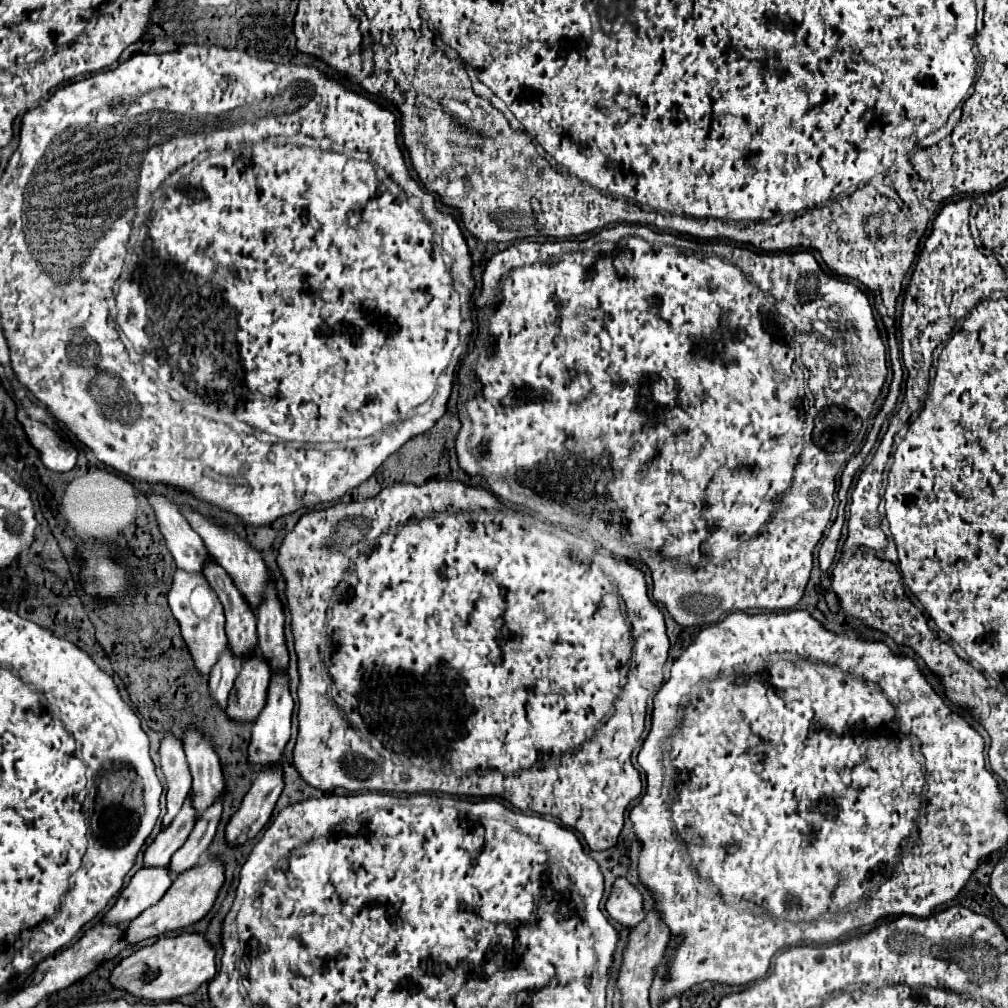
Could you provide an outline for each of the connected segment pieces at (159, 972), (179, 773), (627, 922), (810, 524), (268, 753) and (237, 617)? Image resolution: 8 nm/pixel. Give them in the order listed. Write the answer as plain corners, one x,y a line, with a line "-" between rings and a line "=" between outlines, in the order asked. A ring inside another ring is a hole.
200,933
162,937
126,959
128,961
124,963
124,967
118,963
118,967
112,971
110,981
120,989
130,991
138,999
148,1001
172,1001
176,997
194,993
202,983
206,983
206,979
210,981
216,975
216,947
208,941
206,935
-
120,971
124,971
124,975
120,975
=
160,735
160,769
166,777
168,783
168,795
166,795
166,817
162,819
162,827
166,827
176,813
180,811
190,785
192,785
192,775
186,763
184,747
176,735
=
620,877
612,885
610,897
606,901
606,911
616,923
632,929
644,919
642,893
634,885
630,885
624,877
=
618,225
618,227
612,227
612,229
604,229
604,231
600,231
600,233
598,233
598,235
592,235
592,237
588,237
588,239
584,239
584,241
578,241
578,239
576,239
576,241
546,241
546,243
534,243
534,241
520,241
520,243
522,243
522,245
518,245
518,243
516,243
516,245
510,245
510,247
508,247
508,249
506,249
506,251
500,251
500,253
496,253
496,255
494,255
494,257
492,257
492,259
490,259
490,261
488,261
488,263
486,263
486,267
484,267
484,273
482,273
482,291
481,291
481,293
480,293
480,294
482,294
482,295
480,295
480,296
479,296
479,298
478,298
478,299
477,299
477,300
476,300
476,303
475,303
475,304
478,304
478,309
480,309
480,311
478,311
478,319
480,319
480,323
486,323
486,327
488,327
488,331
478,331
478,335
476,335
476,339
474,339
474,349
472,349
472,353
470,353
470,355
468,355
468,357
466,357
466,359
464,359
464,361
462,361
462,365
460,365
460,371
458,371
458,383
460,383
460,399
458,399
458,403
457,403
457,408
458,408
458,416
459,416
459,419
460,419
460,422
461,422
461,428
460,428
460,430
459,430
459,433
458,433
458,435
457,435
457,438
456,438
456,453
457,453
457,457
458,457
458,464
459,464
459,466
460,466
460,468
461,468
461,469
464,469
464,471
466,471
466,473
468,473
468,475
470,475
470,476
472,476
472,477
474,477
474,476
480,476
480,477
484,477
484,479
486,479
486,483
488,483
488,489
490,489
490,493
494,493
494,495
496,495
496,497
497,497
497,498
498,498
498,499
500,499
500,500
502,500
502,501
508,501
508,502
509,502
509,503
511,503
511,504
512,504
512,505
514,505
514,507
516,507
516,509
524,509
524,511
526,511
526,513
530,513
530,515
536,515
536,517
542,517
542,519
544,519
544,521
546,521
546,523
552,523
552,525
560,525
560,527
564,527
564,529
566,529
566,531
572,531
572,533
576,533
576,535
580,535
580,533
582,533
582,535
590,535
590,537
592,537
592,539
594,539
594,541
598,541
598,543
600,543
600,545
602,545
602,547
604,547
604,549
606,549
606,551
610,551
610,553
612,553
612,555
616,555
616,557
618,557
618,559
624,559
624,561
628,561
628,563
634,563
634,565
640,565
640,567
644,567
644,565
646,565
646,567
648,567
648,569
650,569
650,573
652,573
652,581
654,581
654,585
652,585
652,597
654,597
654,601
656,601
656,603
660,603
660,605
662,605
662,607
664,607
664,609
666,609
666,611
668,611
668,613
670,613
670,615
672,615
672,619
674,619
674,621
676,621
676,623
678,623
678,625
682,625
682,627
688,627
688,625
710,625
710,623
716,623
716,621
720,621
720,617
724,617
724,615
728,615
728,613
732,613
732,611
746,611
746,609
754,609
754,607
764,607
764,609
772,609
772,611
776,611
776,609
792,609
792,607
794,607
794,605
796,605
796,603
798,603
798,601
800,601
800,599
802,599
802,595
804,595
804,587
806,587
806,583
808,583
808,577
810,577
810,569
812,569
812,551
814,551
814,547
816,547
816,545
818,545
818,541
820,541
820,537
822,537
822,533
824,533
824,527
826,527
826,525
828,525
828,521
830,521
830,513
832,513
832,507
834,507
834,479
836,479
836,475
838,475
838,471
840,471
840,469
842,469
842,467
844,467
844,465
846,465
846,463
848,463
848,459
850,459
850,457
852,457
852,455
854,455
854,453
858,453
858,451
860,451
860,447
862,447
862,443
864,443
864,437
866,437
866,433
868,433
868,429
870,429
870,425
872,425
872,403
874,403
874,399
876,399
876,395
878,395
878,393
880,393
880,387
882,387
882,383
884,383
884,377
886,377
886,357
884,357
884,343
882,343
882,339
880,339
880,333
878,333
878,327
876,327
876,321
874,321
874,313
872,313
872,307
870,307
870,301
868,301
868,297
866,297
866,295
864,295
864,293
862,293
862,291
860,291
860,289
858,289
858,287
856,287
856,285
852,285
852,283
846,283
846,281
840,281
840,279
836,279
836,277
832,277
832,275
826,275
826,273
824,273
824,271
822,271
822,267
820,267
820,265
818,265
818,261
816,261
816,259
814,259
814,255
812,255
812,253
808,253
808,251
796,251
796,253
790,253
790,251
780,251
780,253
756,253
756,251
750,251
750,249
746,249
746,247
730,247
730,245
724,245
724,244
721,244
721,245
712,245
712,243
700,243
700,241
694,241
694,239
682,239
682,237
676,237
676,235
668,235
668,233
656,233
656,231
652,231
652,229
648,229
648,227
644,227
644,225
-
498,287
504,287
504,293
506,293
506,295
504,295
504,293
502,293
502,297
500,297
500,291
498,291
498,289
497,289
497,288
498,288
-
796,341
798,341
798,343
800,343
800,345
802,345
802,347
804,347
804,351
802,351
802,359
804,359
804,365
806,365
806,367
808,367
808,371
810,371
810,377
808,377
808,391
810,391
810,397
812,397
812,401
810,401
810,403
808,403
808,407
806,407
806,411
808,411
808,431
804,431
804,415
800,415
800,403
802,403
802,399
804,399
804,397
800,397
800,393
802,393
802,389
804,389
804,385
800,385
800,381
802,381
802,377
784,377
784,375
786,375
786,367
798,367
798,369
796,369
796,375
800,375
800,369
802,369
802,367
800,367
800,359
794,359
794,357
800,357
800,347
798,347
798,343
796,343
-
734,551
740,551
740,555
738,555
738,559
730,559
730,561
728,561
728,567
724,567
724,569
722,569
722,567
720,567
720,569
716,569
716,571
710,571
710,569
708,569
708,565
710,565
710,561
712,561
712,563
718,563
718,561
720,561
720,563
724,563
724,561
726,561
726,557
732,557
732,555
734,555
-
702,567
704,567
704,569
708,569
708,571
704,571
704,573
700,573
700,575
692,575
692,571
696,571
696,569
702,569
=
274,671
270,685
268,685
268,697
262,713
254,721
252,727
252,741
248,747
248,761
260,767
274,765
280,761
282,751
286,741
290,739
290,725
292,725
292,711
294,711
294,701
290,695
290,681
288,681
288,671
=
214,557
206,559
206,565
202,569
206,581
218,595
220,603
224,605
226,615
226,635
230,649
236,657
244,657
256,649
258,635
256,635
256,615
248,603
244,603
244,597
240,591
236,591
236,585
232,579
228,579
228,573

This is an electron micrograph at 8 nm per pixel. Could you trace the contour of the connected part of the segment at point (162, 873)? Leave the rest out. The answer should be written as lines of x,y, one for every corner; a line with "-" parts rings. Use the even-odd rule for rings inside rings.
142,867
122,889
116,903
102,917
104,923
118,923
120,927
134,921
144,909
158,903
166,889
172,885
172,869
164,867

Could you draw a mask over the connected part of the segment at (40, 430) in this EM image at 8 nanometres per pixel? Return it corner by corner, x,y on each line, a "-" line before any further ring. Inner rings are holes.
18,411
18,421
24,425
24,431
30,443
40,451
42,461
52,471
70,471
78,461
78,449
66,441
58,431
48,427
42,421
34,421
26,411

